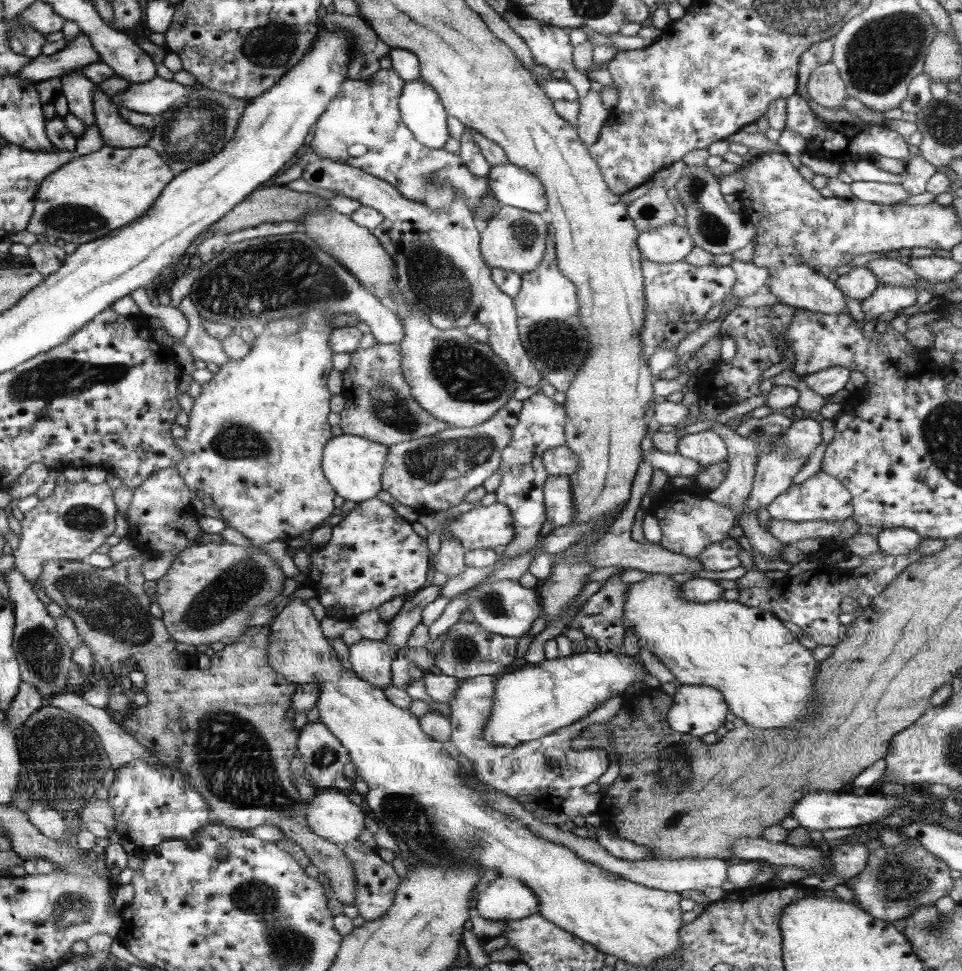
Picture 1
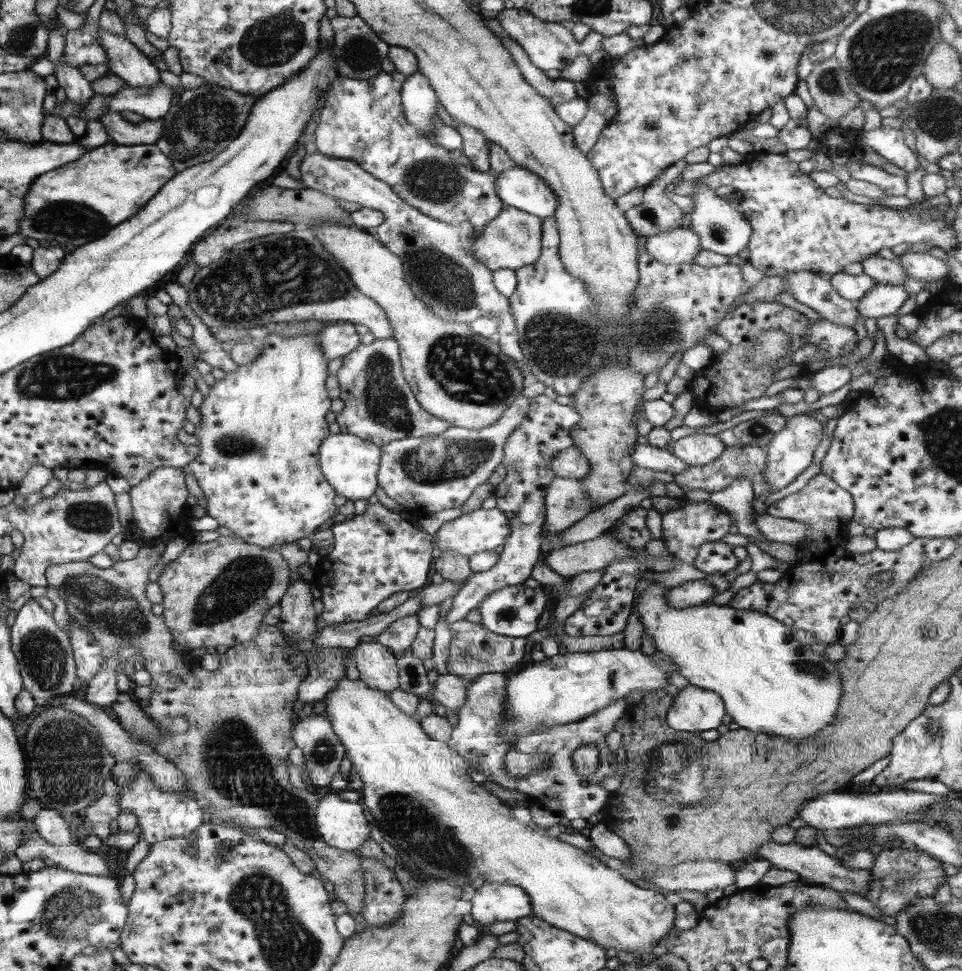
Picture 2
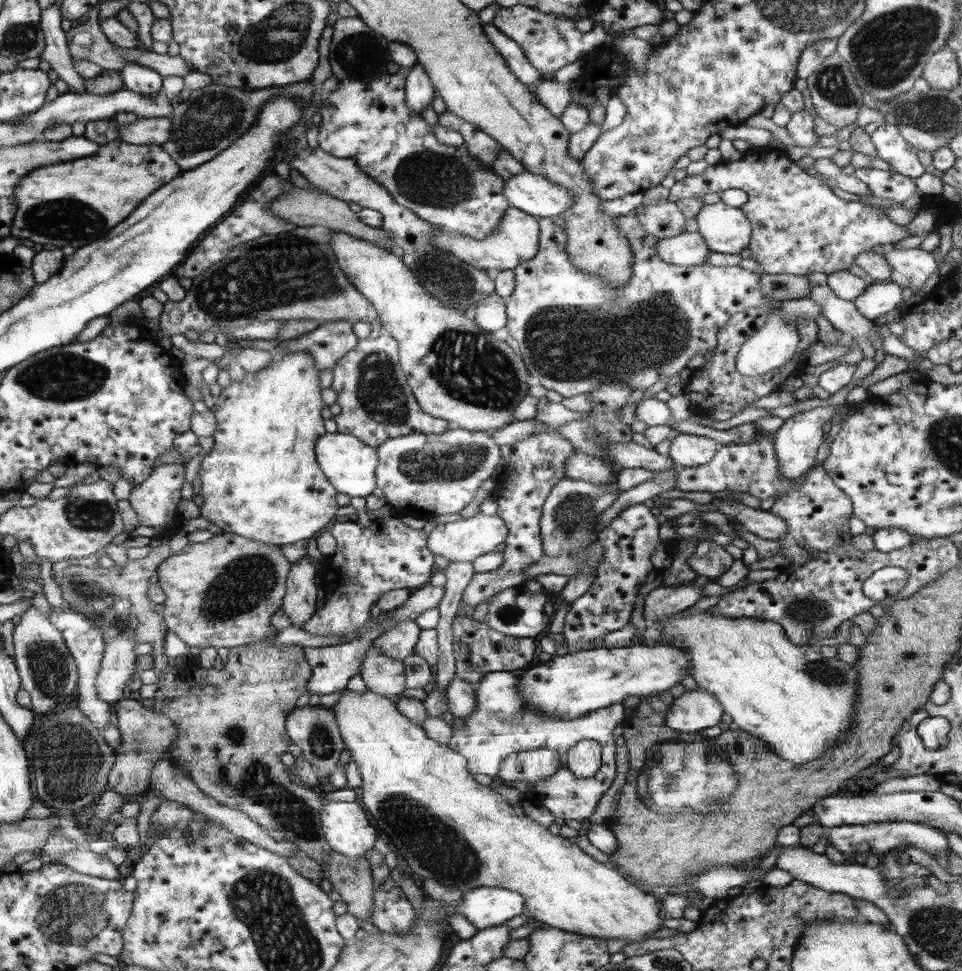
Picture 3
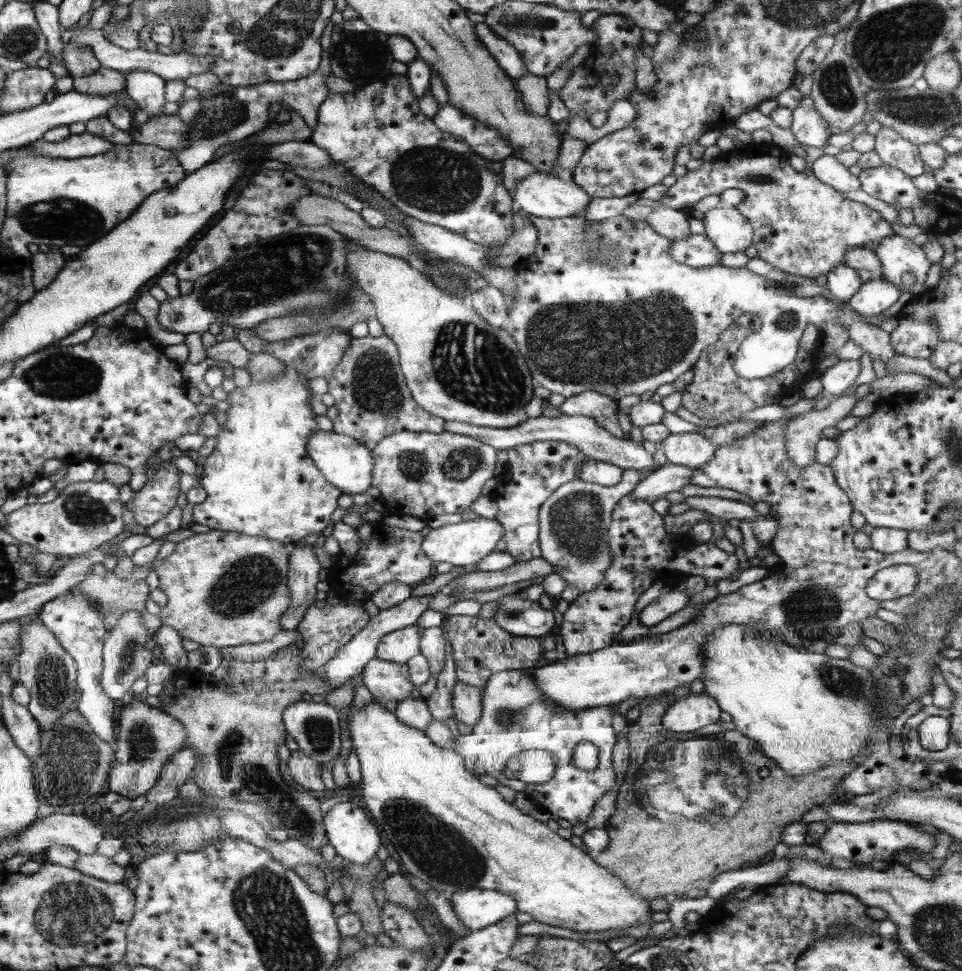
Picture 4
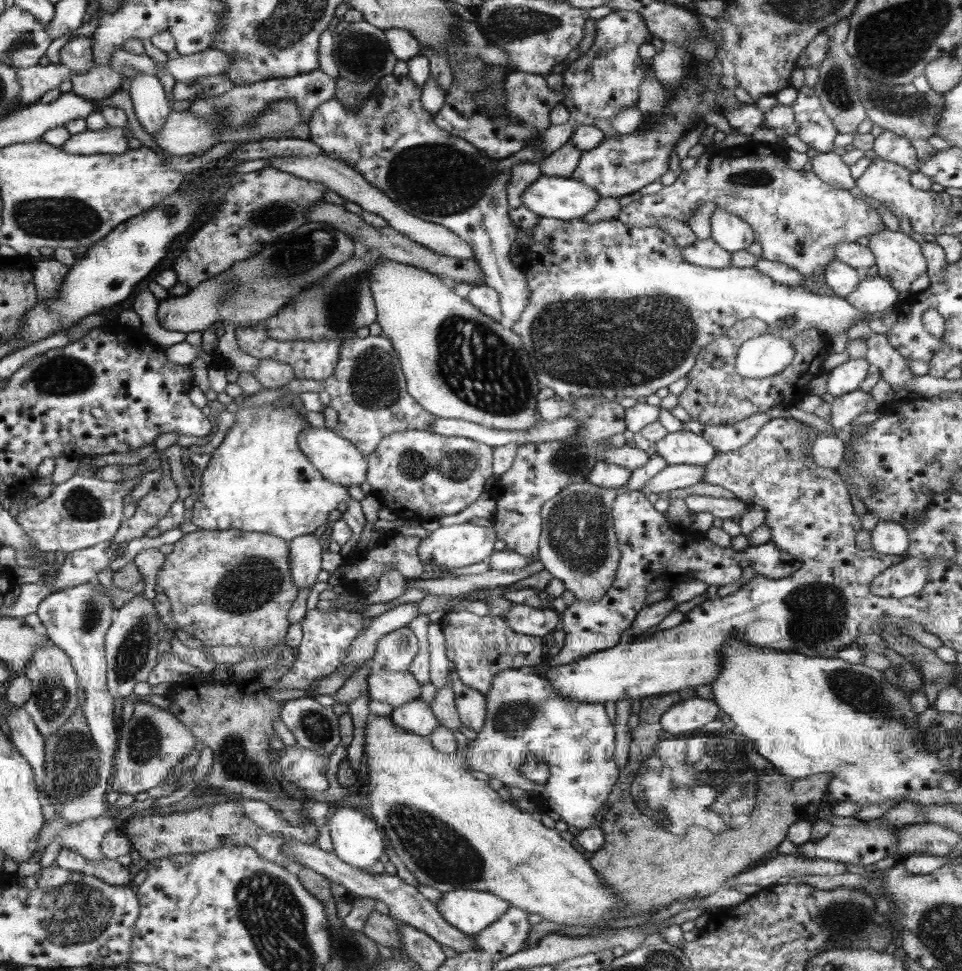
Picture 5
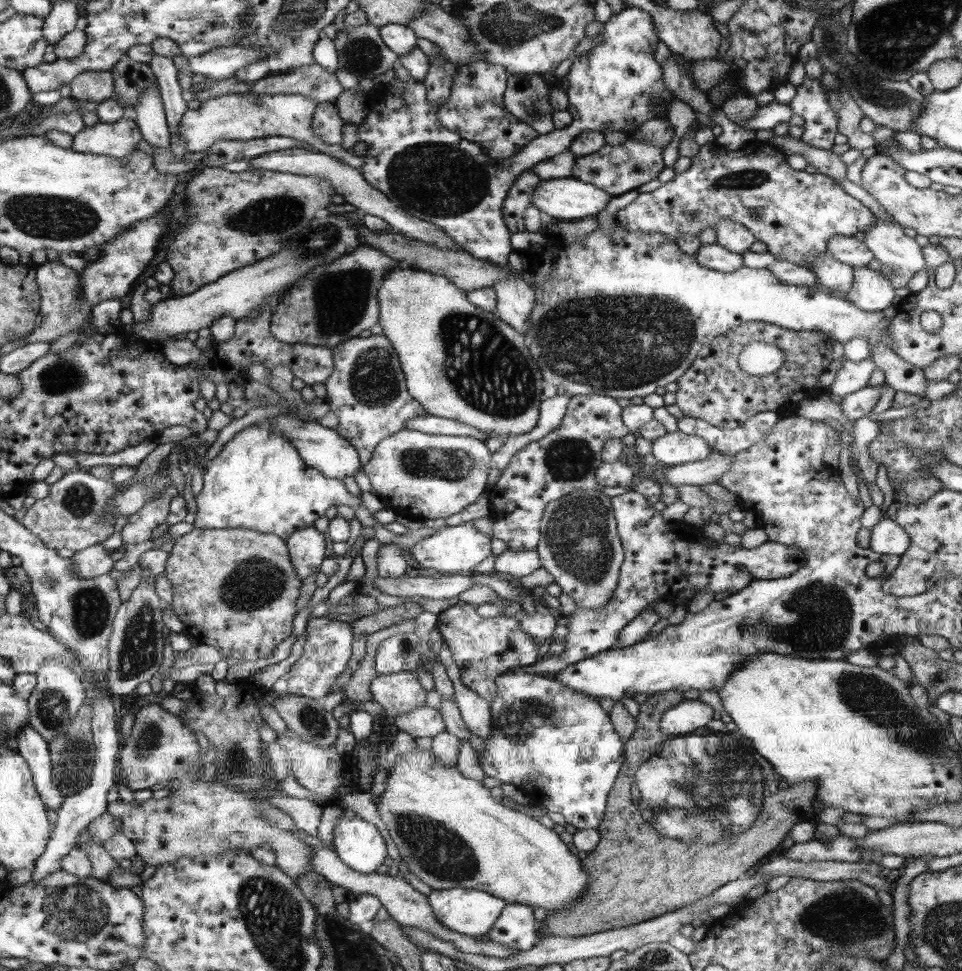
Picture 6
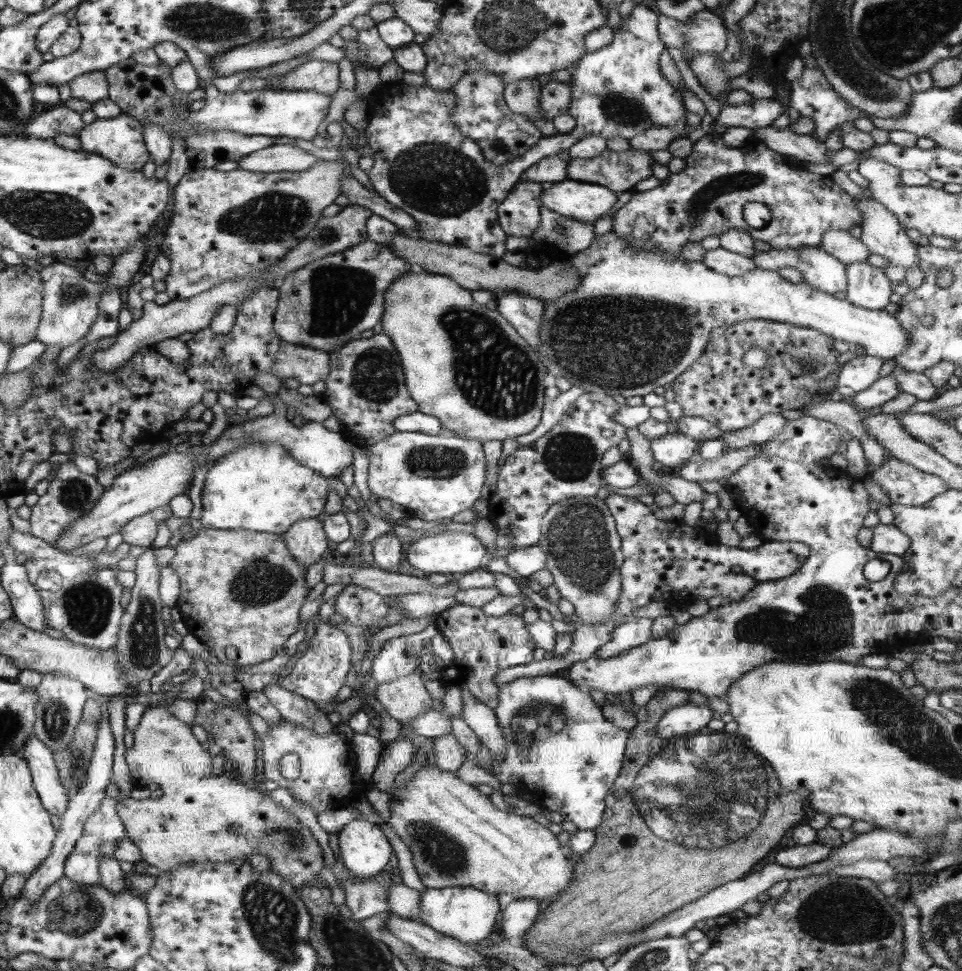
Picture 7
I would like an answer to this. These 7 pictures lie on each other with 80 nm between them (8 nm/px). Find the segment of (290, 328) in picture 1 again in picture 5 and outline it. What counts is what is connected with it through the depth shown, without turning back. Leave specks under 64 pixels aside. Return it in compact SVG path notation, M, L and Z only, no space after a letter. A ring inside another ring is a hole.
M243 392L239 398L234 398L236 422L227 430L222 443L212 452L212 458L206 470L202 472L200 479L202 496L194 504L191 522L203 530L236 529L252 533L260 532L290 542L306 534L312 535L319 527L326 524L328 514L336 510L338 504L344 502L348 508L352 508L350 502L354 500L345 486L324 478L322 472L316 470L311 459L300 449L299 434L311 425L304 417L298 415L295 409L292 409L292 395L284 395L259 407L241 407L243 401L253 395ZM283 397L291 400L290 405L286 406L286 411L278 409L280 405L274 407Z

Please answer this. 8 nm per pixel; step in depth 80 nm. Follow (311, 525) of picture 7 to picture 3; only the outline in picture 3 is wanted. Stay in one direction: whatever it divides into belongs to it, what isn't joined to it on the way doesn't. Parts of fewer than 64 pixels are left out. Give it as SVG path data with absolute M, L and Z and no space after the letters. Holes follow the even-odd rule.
M310 556L292 564L287 582L287 597L284 598L283 605L286 616L291 620L291 625L301 628L315 616L318 586L314 580L317 572Z

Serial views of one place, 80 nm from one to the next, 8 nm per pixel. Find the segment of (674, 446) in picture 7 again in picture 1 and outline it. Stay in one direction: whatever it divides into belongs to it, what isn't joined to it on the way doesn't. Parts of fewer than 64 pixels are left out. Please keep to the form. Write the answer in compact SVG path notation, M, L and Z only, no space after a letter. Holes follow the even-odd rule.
M701 431L680 437L677 452L684 458L691 458L706 467L726 461L727 444L714 431Z

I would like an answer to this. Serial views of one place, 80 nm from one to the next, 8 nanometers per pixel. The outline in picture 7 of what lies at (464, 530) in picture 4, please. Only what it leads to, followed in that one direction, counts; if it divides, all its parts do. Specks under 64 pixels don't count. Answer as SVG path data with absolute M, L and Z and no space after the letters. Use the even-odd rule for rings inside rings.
M470 531L444 532L420 538L405 548L406 560L409 563L426 572L426 574L444 574L446 576L461 576L481 569L486 562L488 551Z

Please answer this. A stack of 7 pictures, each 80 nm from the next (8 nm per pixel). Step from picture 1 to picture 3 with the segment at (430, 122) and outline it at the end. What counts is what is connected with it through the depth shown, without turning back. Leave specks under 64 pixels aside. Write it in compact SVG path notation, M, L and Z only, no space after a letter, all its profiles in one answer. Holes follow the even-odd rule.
M420 64L410 68L406 78L406 101L407 105L422 116L421 110L432 105L435 88L431 83L428 73Z

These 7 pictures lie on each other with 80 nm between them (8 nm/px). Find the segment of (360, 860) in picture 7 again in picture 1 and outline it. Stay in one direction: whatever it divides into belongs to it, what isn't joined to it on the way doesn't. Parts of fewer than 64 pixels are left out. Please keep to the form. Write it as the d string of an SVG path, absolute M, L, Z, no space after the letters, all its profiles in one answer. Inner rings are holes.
M330 788L315 794L309 801L307 822L320 838L342 847L360 836L364 828L364 812L359 804L350 802L346 794Z

